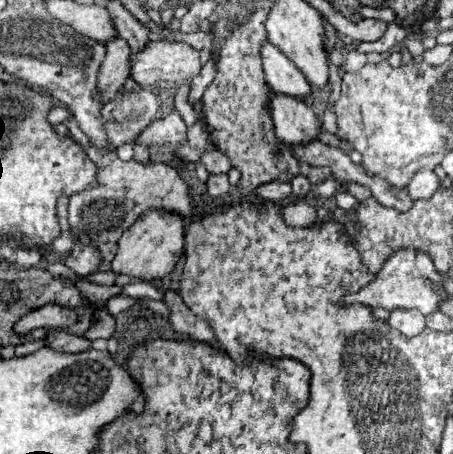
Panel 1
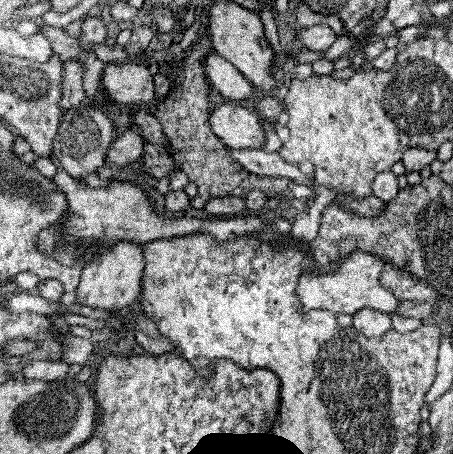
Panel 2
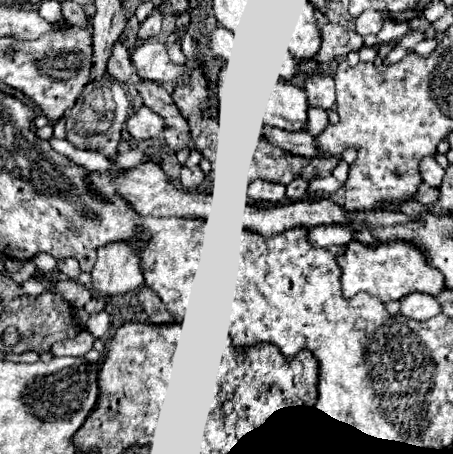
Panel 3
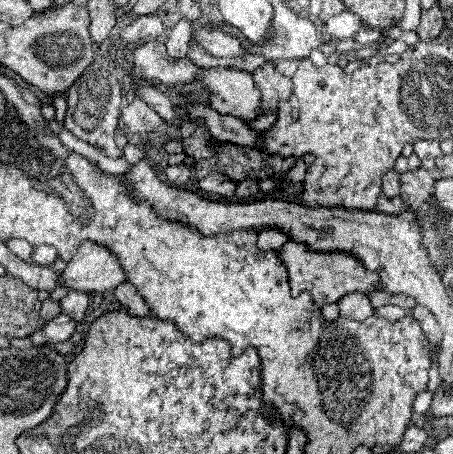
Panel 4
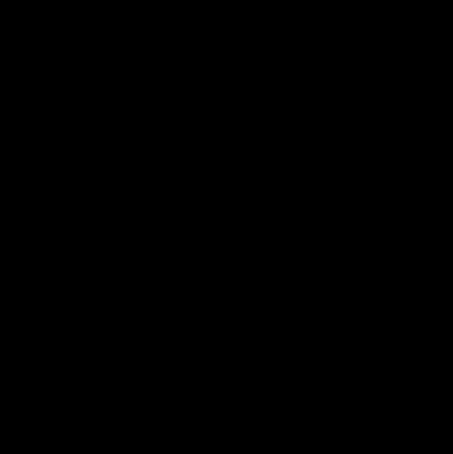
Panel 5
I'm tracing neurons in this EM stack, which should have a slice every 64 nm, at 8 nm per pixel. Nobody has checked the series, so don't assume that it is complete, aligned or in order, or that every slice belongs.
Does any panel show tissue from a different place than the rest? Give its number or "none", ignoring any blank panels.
none

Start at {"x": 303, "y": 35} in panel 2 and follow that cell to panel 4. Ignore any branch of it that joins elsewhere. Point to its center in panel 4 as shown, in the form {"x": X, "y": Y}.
{"x": 345, "y": 26}

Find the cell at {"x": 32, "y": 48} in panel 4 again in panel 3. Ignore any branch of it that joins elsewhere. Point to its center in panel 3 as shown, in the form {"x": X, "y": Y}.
{"x": 57, "y": 67}

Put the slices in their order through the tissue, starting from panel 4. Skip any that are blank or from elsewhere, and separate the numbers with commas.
4, 3, 2, 1

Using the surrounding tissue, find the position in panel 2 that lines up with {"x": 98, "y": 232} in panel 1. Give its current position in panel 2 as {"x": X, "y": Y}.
{"x": 62, "y": 259}

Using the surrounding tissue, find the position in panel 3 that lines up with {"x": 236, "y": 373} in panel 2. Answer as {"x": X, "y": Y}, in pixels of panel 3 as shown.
{"x": 281, "y": 357}

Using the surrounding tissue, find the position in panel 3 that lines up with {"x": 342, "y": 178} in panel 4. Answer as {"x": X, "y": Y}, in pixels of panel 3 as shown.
{"x": 381, "y": 175}

